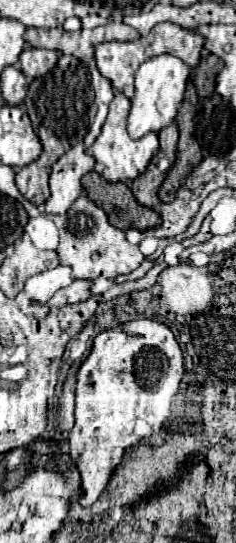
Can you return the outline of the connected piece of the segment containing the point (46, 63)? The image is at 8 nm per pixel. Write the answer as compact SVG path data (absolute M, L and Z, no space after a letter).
M26 47L20 55L20 69L26 77L42 77L56 65L56 61L58 53L52 49Z

